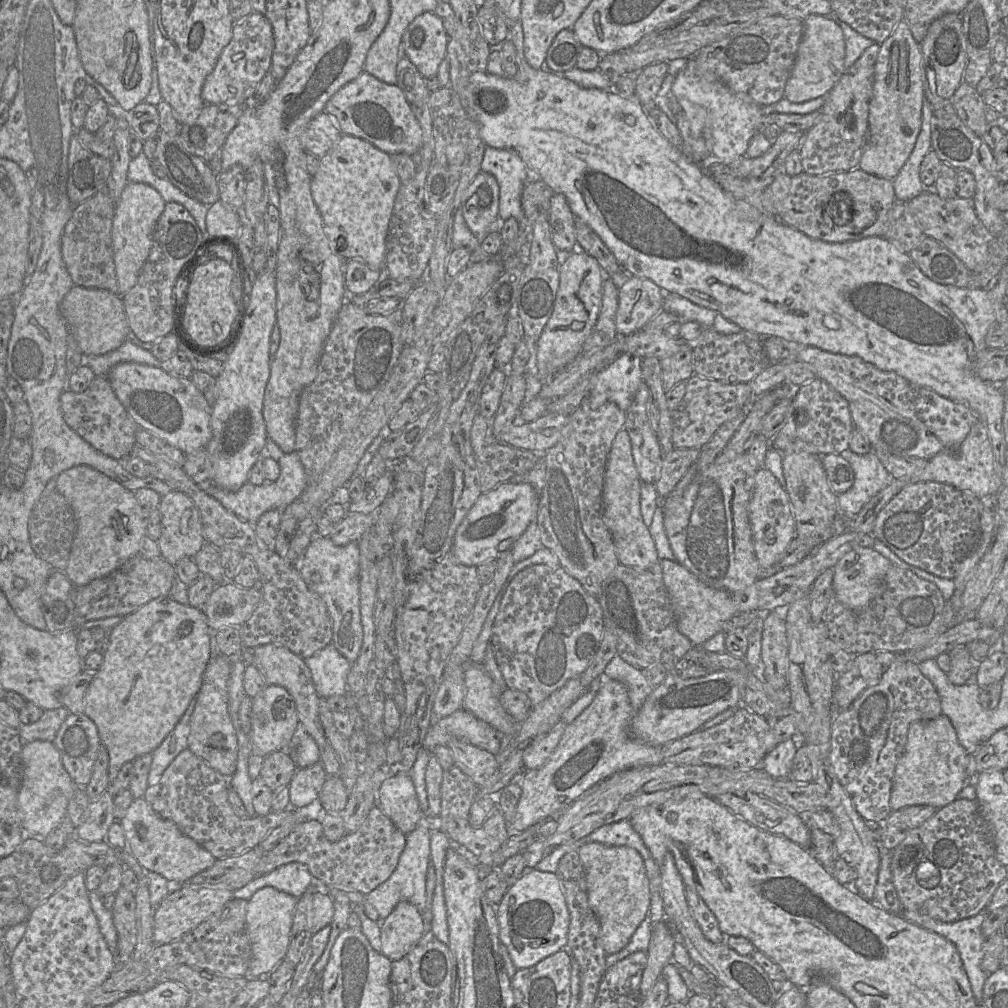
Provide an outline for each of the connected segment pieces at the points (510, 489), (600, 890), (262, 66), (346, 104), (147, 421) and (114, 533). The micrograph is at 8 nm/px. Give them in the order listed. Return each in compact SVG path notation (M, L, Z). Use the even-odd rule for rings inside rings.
M504 482L492 490L482 493L457 528L453 543L453 554L456 559L461 564L475 567L489 559L498 560L505 550L512 549L511 547L514 546L529 524L536 520L539 500L540 495L528 483Z
M587 842L577 850L585 876L588 903L600 923L601 945L606 955L622 950L649 914L650 887L643 859L628 846Z
M252 12L234 22L233 36L221 52L213 71L206 77L201 96L206 104L250 104L264 76L270 71L274 34L269 20Z
M363 71L336 92L326 103L324 112L332 116L343 134L366 140L389 155L404 153L414 156L421 147L422 130L403 91L367 72Z
M122 362L106 376L115 395L141 427L170 446L190 454L205 448L211 438L211 407L190 378L172 376L160 367Z
M79 465L67 469L60 473L55 479L57 491L61 495L63 495L67 502L70 504L76 521L76 533L72 543L68 564L66 566L66 569L64 570L66 577L75 587L84 586L92 580L107 576L108 574L122 566L128 559L130 559L136 554L139 554L140 541L142 537L146 535L146 520L141 515L141 509L137 502L134 492L126 489L116 481L110 479L105 474L86 465Z

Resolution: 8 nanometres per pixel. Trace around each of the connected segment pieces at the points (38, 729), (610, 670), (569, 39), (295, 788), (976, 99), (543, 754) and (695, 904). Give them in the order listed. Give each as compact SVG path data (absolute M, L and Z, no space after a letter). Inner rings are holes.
M62 706L44 710L40 719L34 723L21 724L18 731L22 746L36 740L54 742L60 726L69 714L69 710Z
M618 654L607 664L601 676L617 680L625 685L634 715L640 710L646 698L654 690L654 687L645 677L644 671L635 668Z
M571 28L561 30L547 51L544 68L563 74L576 66L582 47Z
M321 762L305 768L298 768L288 785L292 807L304 807L319 799L327 777L328 775Z
M962 81L954 92L951 102L961 121L981 137L987 124L985 119L986 104L976 87Z
M561 720L549 732L531 740L523 749L523 769L531 770L541 767L556 749L565 726Z
M686 888L686 900L692 917L706 939L716 944L725 942L726 936L721 932L715 915L694 888Z

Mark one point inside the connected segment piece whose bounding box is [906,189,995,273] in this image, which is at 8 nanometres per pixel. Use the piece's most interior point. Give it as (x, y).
(953, 222)

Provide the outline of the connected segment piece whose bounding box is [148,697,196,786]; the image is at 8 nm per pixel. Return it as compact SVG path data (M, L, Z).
M194 697L187 710L178 721L174 729L166 736L162 743L152 752L148 785L157 784L166 768L183 750L188 748L188 736L190 732L190 718L195 709L196 697Z

